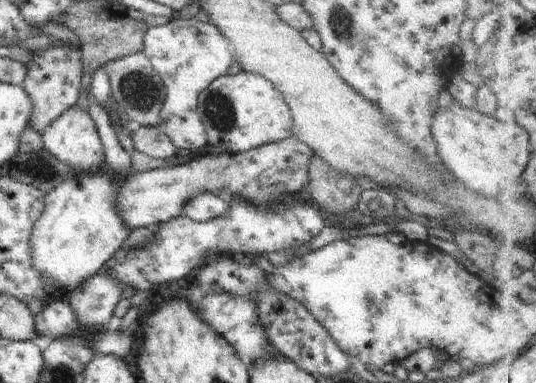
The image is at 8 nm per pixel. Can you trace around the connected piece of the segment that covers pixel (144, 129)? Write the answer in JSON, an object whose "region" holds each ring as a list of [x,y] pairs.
{"region":[[[140,126],[131,133],[130,139],[135,150],[145,156],[168,160],[178,153],[171,139],[155,126]]]}

